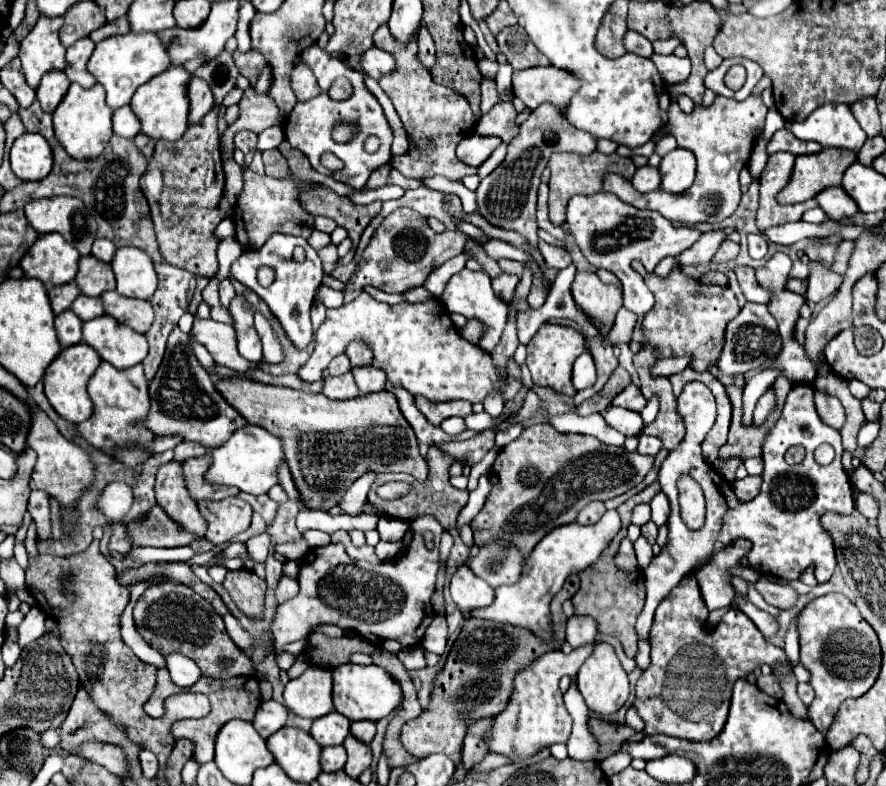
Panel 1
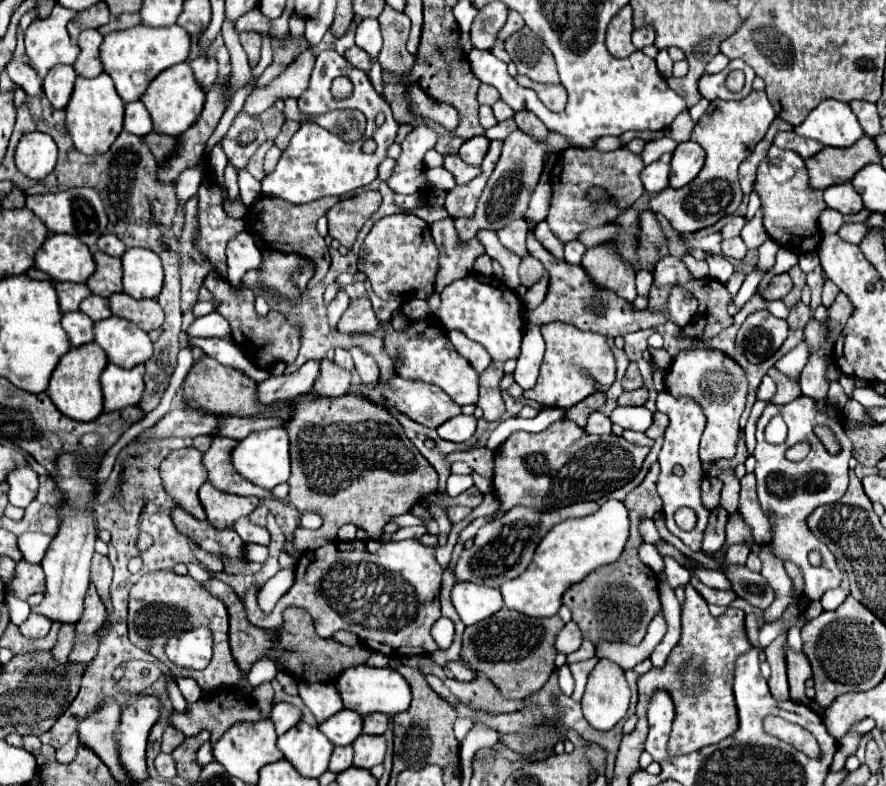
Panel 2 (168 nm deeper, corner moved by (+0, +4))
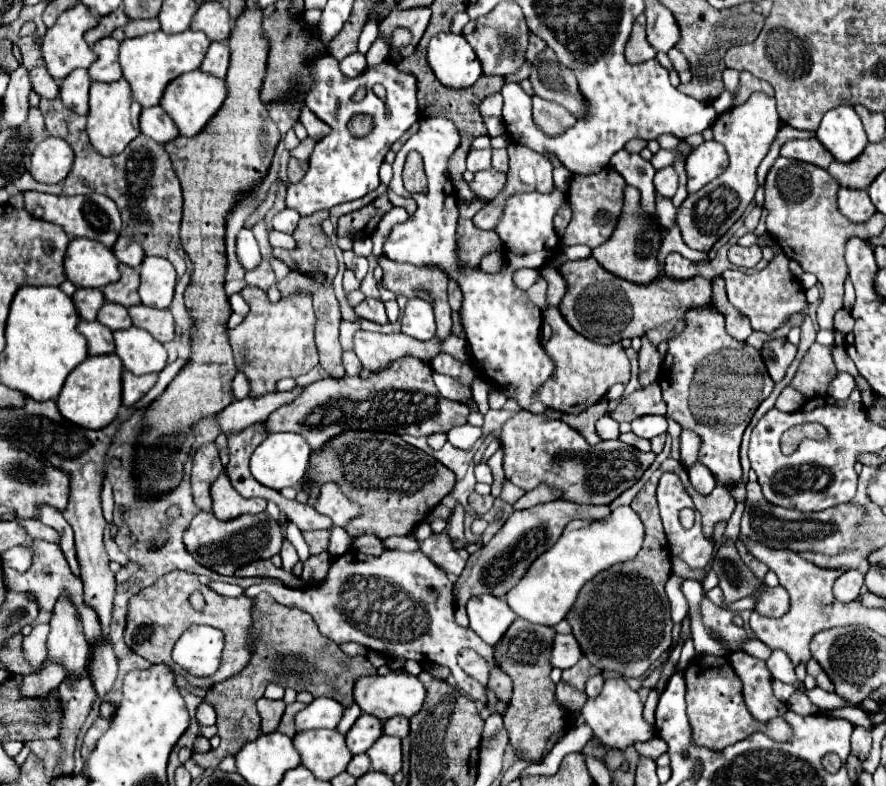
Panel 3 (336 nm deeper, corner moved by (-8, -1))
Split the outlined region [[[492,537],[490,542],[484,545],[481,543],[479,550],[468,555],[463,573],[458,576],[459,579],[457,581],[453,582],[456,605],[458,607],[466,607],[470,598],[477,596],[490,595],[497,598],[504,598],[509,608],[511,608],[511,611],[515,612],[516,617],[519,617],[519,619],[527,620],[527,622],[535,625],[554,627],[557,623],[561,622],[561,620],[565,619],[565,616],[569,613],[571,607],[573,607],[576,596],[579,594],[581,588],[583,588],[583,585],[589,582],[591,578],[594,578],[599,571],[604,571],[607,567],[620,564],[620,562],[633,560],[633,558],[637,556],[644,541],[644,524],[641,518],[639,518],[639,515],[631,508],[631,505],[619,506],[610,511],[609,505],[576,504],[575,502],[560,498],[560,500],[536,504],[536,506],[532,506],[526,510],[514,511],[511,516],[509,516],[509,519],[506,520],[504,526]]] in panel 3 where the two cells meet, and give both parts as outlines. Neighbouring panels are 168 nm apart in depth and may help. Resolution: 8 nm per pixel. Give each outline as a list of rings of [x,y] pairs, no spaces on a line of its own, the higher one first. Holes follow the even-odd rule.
[[[562,498],[547,503],[539,503],[526,510],[514,511],[509,516],[509,519],[506,520],[504,526],[492,536],[493,538],[490,539],[490,542],[484,545],[481,543],[481,548],[466,558],[466,566],[463,569],[463,573],[458,576],[459,579],[457,581],[453,582],[456,605],[458,607],[466,607],[470,598],[477,596],[490,595],[504,598],[505,594],[520,580],[520,577],[527,572],[531,562],[559,540],[567,524],[578,519],[603,520],[608,514],[610,514],[609,505],[576,504]]]
[[[631,505],[616,507],[603,520],[573,520],[559,540],[531,562],[527,572],[505,594],[505,602],[519,619],[554,627],[565,619],[584,584],[607,567],[633,560],[643,541],[644,524]]]

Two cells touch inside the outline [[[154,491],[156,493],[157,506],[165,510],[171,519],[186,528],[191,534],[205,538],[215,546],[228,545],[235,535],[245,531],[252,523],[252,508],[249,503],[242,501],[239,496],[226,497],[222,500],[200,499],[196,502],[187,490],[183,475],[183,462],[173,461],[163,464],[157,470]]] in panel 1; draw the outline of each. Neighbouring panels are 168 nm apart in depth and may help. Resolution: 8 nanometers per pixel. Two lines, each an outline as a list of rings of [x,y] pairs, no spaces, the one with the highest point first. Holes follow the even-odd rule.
[[[174,458],[160,466],[156,474],[154,491],[157,506],[191,534],[204,538],[208,524],[201,516],[196,500],[187,490],[183,462]]]
[[[239,496],[222,500],[200,499],[197,506],[208,524],[204,538],[215,546],[228,545],[235,535],[251,526],[251,505]]]

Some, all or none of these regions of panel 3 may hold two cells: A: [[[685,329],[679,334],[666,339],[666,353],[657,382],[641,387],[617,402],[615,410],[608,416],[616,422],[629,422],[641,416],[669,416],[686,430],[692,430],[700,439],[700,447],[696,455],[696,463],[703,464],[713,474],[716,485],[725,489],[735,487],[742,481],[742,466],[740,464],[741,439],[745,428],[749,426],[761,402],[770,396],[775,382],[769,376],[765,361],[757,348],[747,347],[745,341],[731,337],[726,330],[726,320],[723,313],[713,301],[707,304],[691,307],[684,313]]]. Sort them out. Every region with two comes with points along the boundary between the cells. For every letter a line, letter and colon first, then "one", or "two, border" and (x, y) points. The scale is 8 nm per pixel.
A: two, border (657, 382), (662, 400), (666, 405), (666, 415)

